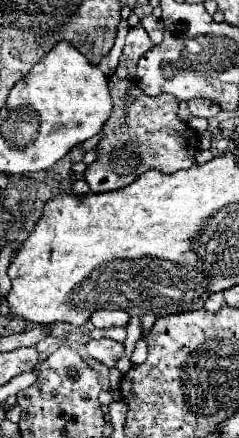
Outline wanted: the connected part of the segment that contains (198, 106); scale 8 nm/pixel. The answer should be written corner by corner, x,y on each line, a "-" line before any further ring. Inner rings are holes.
191,99
189,101
189,111
191,111
193,117
211,119
219,113
219,107
215,103
209,103
209,99

